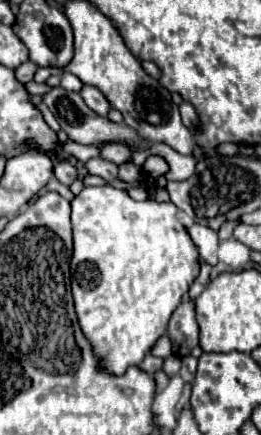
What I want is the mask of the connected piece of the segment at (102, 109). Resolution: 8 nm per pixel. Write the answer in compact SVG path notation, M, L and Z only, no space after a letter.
M83 85L81 89L81 97L85 99L85 103L97 113L97 115L107 115L111 111L111 105L107 101L107 97L97 89L97 87L91 87L91 85Z

